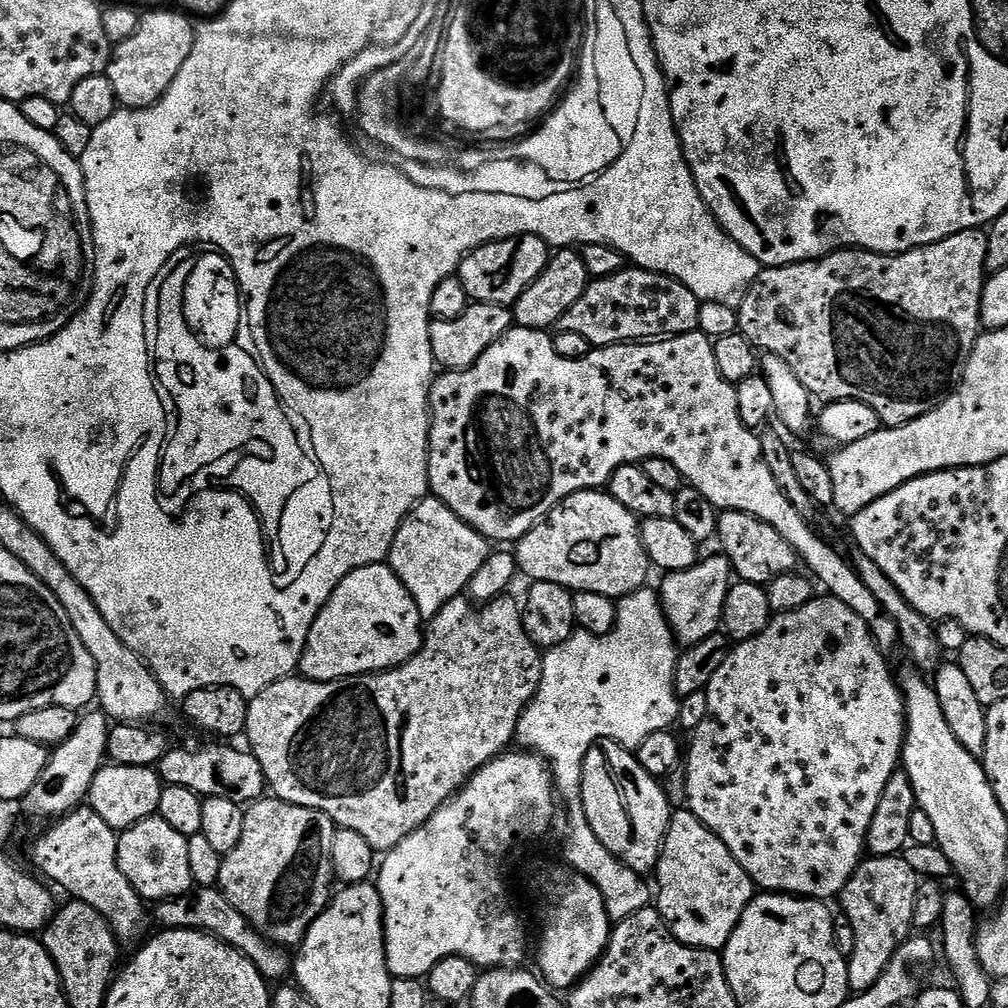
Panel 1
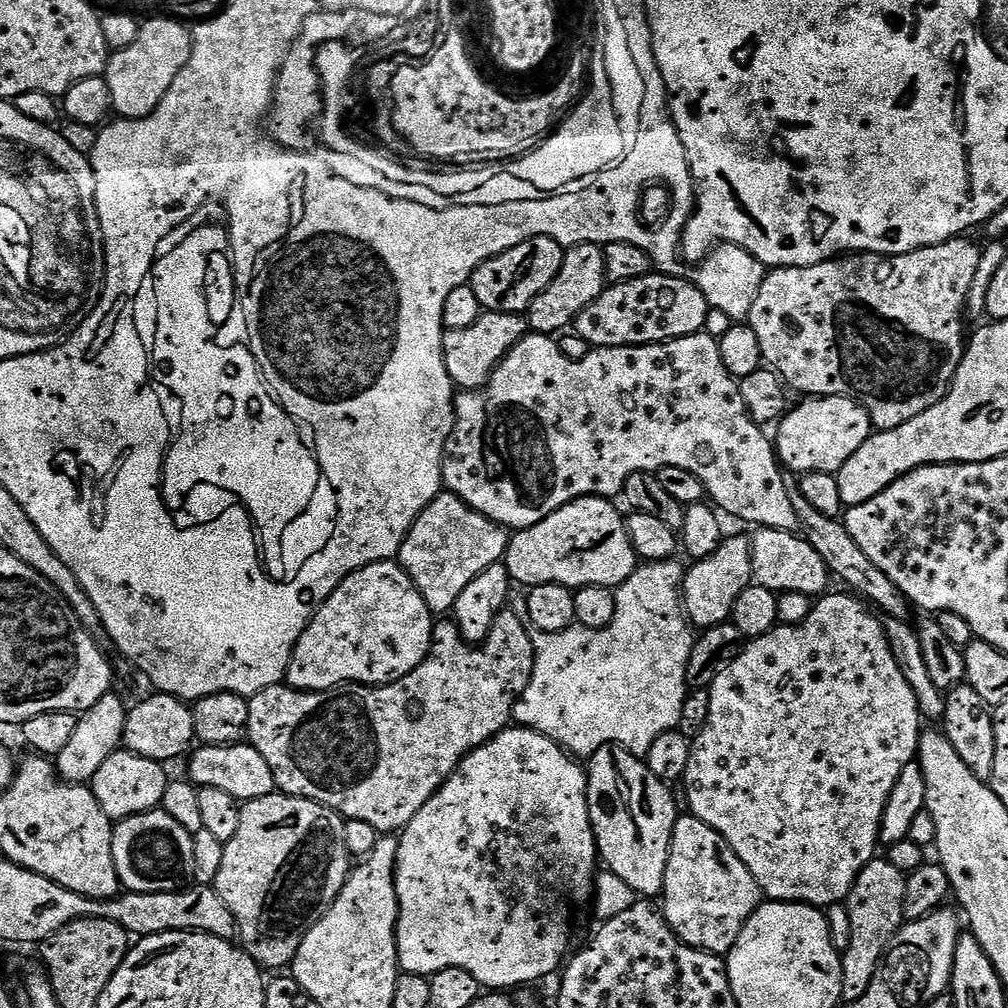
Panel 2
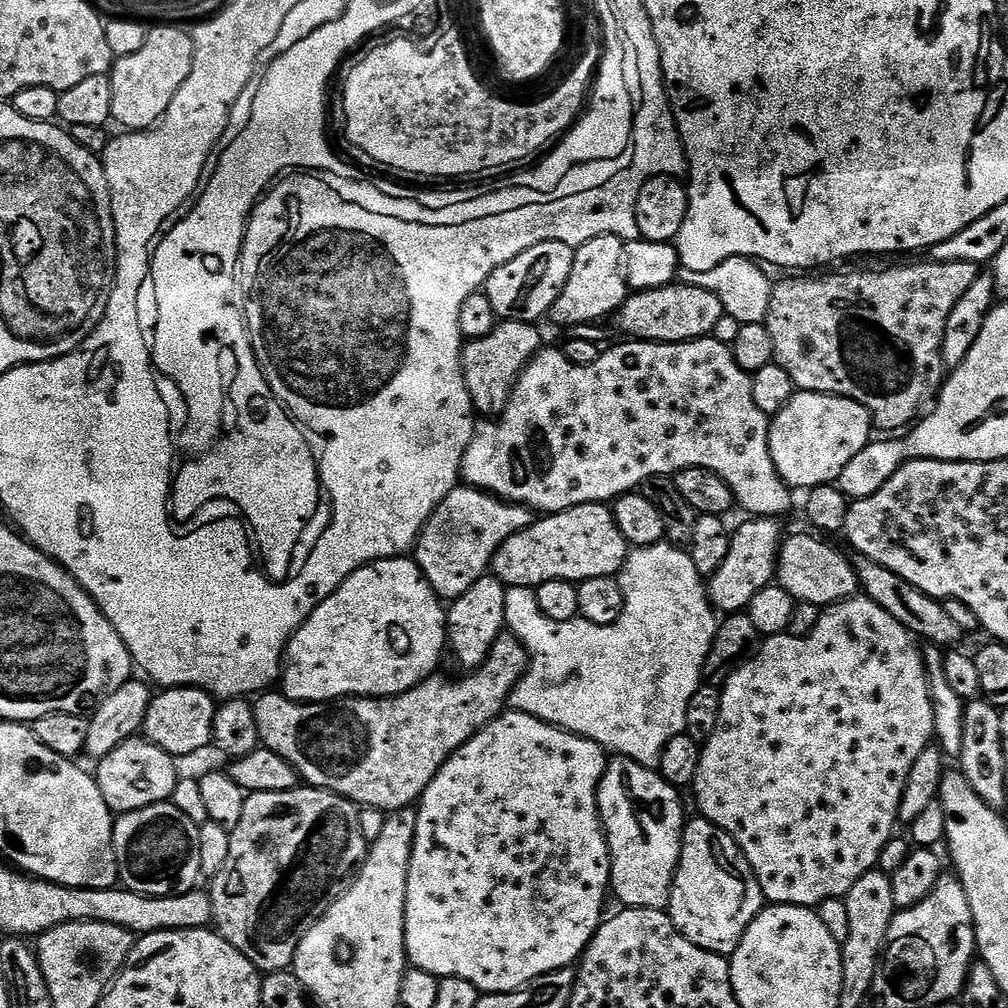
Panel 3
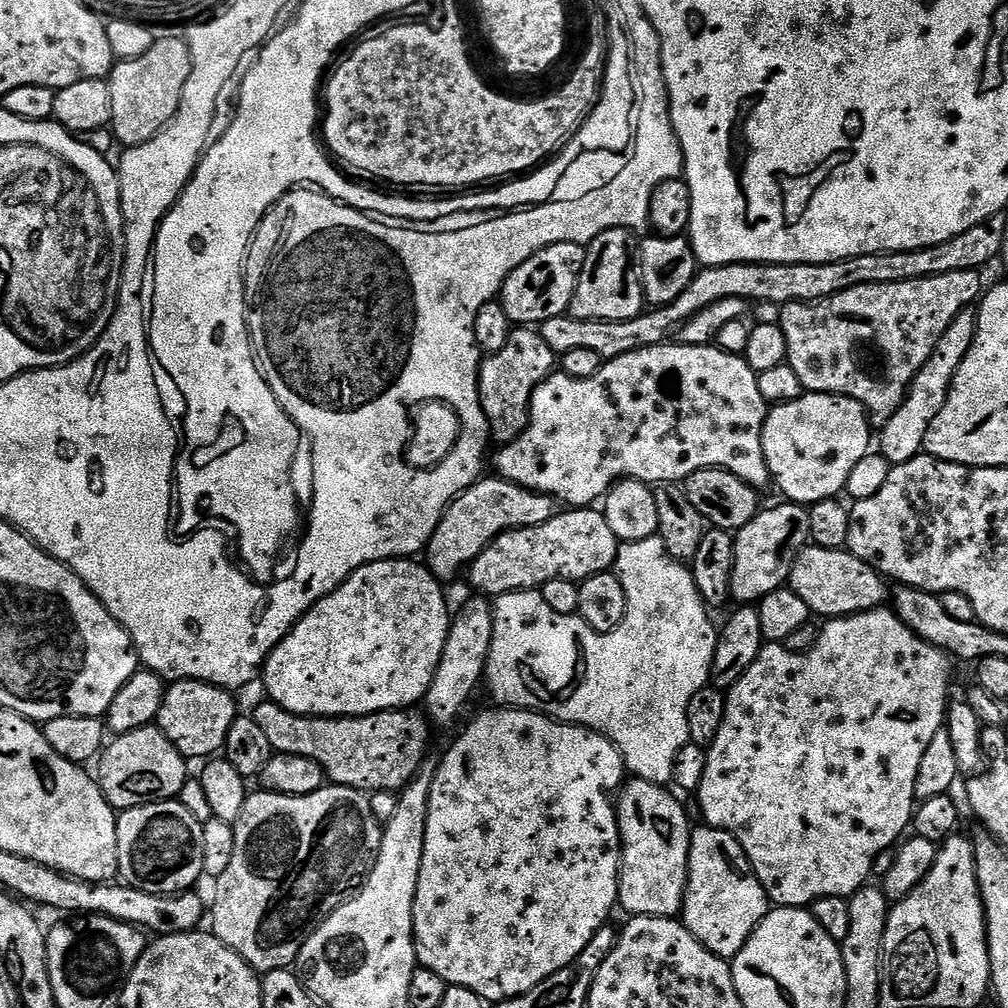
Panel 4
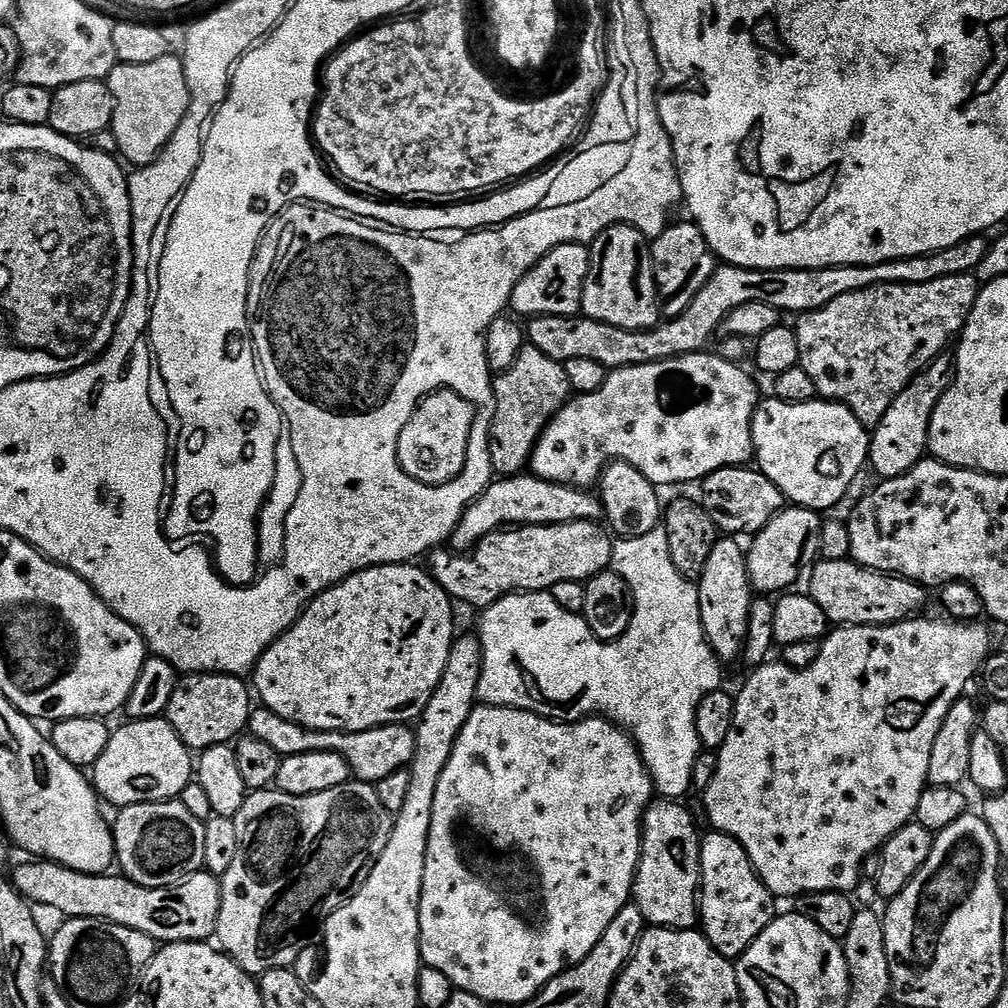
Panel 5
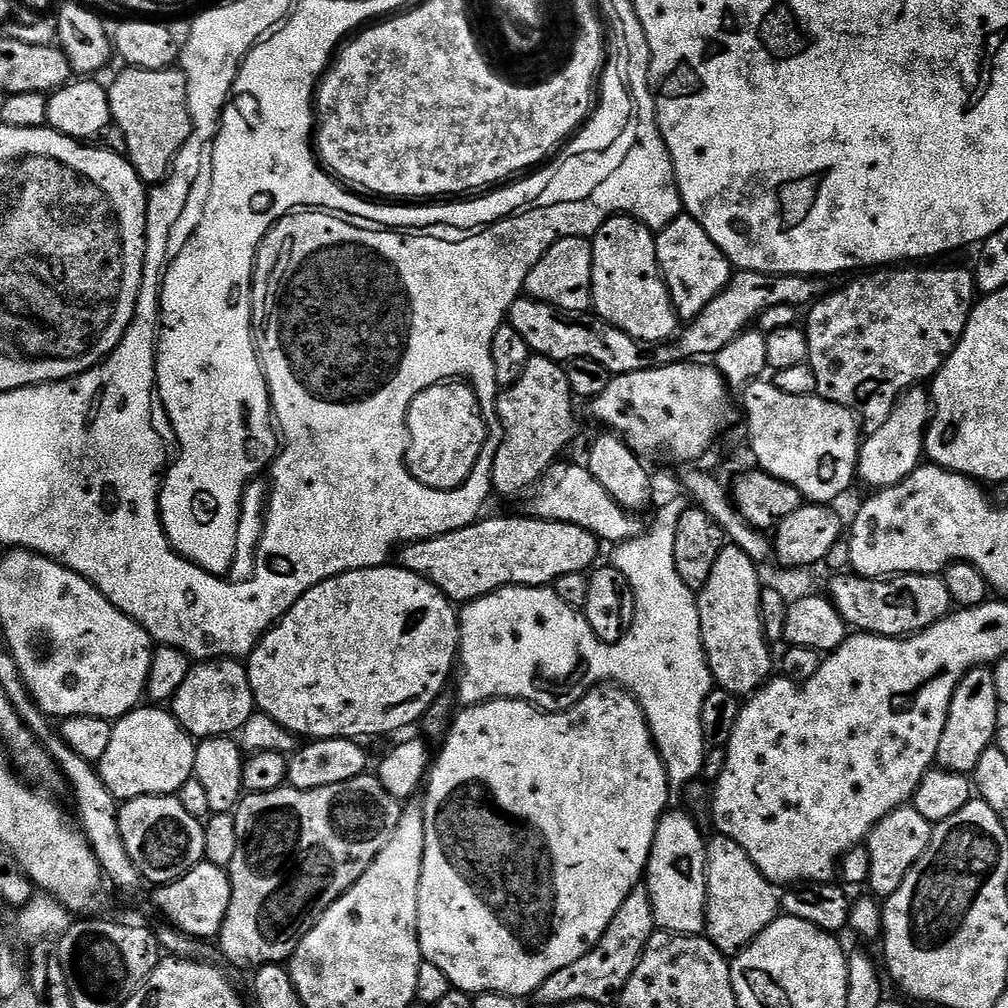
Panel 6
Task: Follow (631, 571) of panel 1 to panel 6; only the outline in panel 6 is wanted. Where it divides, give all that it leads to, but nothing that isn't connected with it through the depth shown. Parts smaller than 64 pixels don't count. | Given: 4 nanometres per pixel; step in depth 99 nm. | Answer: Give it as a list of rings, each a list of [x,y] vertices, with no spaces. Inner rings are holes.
[[[496,516],[493,520],[480,518],[465,528],[429,540],[416,540],[412,544],[405,544],[398,552],[399,563],[406,570],[429,580],[442,595],[460,606],[496,592],[499,588],[552,586],[558,578],[562,578],[562,574],[588,572],[597,563],[596,555],[599,554],[602,544],[590,530],[582,530],[582,526],[566,522],[550,522],[525,516]]]

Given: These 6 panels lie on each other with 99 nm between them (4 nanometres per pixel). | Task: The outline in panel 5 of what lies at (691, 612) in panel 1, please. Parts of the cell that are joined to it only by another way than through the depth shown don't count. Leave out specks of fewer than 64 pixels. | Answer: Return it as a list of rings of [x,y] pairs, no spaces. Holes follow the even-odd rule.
[[[785,506],[777,516],[770,518],[770,522],[766,522],[766,526],[763,530],[751,537],[750,543],[746,548],[748,577],[750,578],[753,589],[760,594],[780,594],[785,590],[791,589],[793,585],[795,585],[792,583],[794,583],[800,575],[803,577],[806,569],[815,564],[820,555],[819,544],[821,525],[821,513],[813,512],[811,508]]]

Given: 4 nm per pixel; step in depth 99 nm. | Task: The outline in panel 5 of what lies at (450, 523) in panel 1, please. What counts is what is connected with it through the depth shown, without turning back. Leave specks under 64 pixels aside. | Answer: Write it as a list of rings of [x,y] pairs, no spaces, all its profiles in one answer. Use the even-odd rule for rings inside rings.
[[[531,474],[506,476],[493,479],[487,490],[466,509],[452,532],[450,544],[457,553],[463,554],[475,548],[479,540],[505,526],[565,524],[575,520],[599,521],[601,516],[599,495],[591,491],[573,488],[571,484],[550,482]]]

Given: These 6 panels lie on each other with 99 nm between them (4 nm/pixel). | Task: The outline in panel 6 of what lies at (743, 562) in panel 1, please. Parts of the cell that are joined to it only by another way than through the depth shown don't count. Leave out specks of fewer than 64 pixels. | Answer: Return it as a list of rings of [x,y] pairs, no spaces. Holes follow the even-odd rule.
[[[836,574],[831,579],[831,602],[849,629],[875,636],[915,636],[954,608],[950,590],[946,590],[946,582],[939,575],[890,576],[875,580],[869,576]]]

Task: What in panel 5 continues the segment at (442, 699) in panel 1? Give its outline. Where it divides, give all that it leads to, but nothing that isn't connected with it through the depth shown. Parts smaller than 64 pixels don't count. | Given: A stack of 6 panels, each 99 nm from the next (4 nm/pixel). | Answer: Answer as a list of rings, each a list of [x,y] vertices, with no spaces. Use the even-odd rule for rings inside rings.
[[[256,706],[248,720],[247,731],[262,738],[280,757],[293,756],[303,752],[337,752],[346,758],[353,777],[366,784],[376,784],[386,774],[392,774],[411,765],[414,758],[414,731],[408,724],[387,724],[361,732],[312,732],[309,728],[298,726],[270,709]]]

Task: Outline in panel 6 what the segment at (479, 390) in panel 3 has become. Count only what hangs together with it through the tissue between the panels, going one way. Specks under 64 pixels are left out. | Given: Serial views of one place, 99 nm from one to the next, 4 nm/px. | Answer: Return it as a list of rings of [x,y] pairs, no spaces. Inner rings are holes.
[[[535,354],[526,362],[522,378],[501,391],[496,409],[504,435],[499,437],[492,467],[492,486],[497,497],[516,496],[535,489],[548,469],[563,457],[560,455],[564,447],[576,432],[572,402],[574,395],[564,364]]]

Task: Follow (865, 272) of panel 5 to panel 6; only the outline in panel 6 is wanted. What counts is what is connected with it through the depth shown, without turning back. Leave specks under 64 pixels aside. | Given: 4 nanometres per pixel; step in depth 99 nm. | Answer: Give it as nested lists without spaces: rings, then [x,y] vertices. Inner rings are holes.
[[[733,271],[732,280],[710,302],[710,306],[706,306],[706,310],[702,310],[698,318],[687,321],[683,325],[678,336],[680,344],[668,342],[655,349],[655,363],[674,364],[685,358],[715,358],[723,347],[751,325],[748,324],[751,320],[752,323],[759,321],[760,315],[770,310],[770,306],[811,305],[829,291],[828,284],[827,279],[811,276],[776,276],[772,272]],[[521,294],[510,306],[506,323],[518,330],[533,354],[550,357],[563,364],[572,359],[592,359],[604,366],[612,376],[630,374],[646,367],[645,345],[595,314],[563,312],[546,302],[538,302],[527,294]]]

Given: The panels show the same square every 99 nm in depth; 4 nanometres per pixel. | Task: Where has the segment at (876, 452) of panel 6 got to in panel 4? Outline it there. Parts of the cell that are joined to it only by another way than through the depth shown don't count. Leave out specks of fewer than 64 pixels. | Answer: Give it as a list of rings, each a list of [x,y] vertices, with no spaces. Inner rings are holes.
[[[975,307],[964,308],[956,315],[954,322],[950,322],[950,326],[946,326],[942,338],[938,338],[938,346],[934,348],[934,352],[927,359],[926,365],[922,366],[922,370],[912,380],[908,393],[898,410],[879,431],[878,444],[880,440],[880,448],[878,450],[889,465],[905,464],[906,461],[912,460],[913,457],[921,453],[929,426],[945,404],[958,366],[965,360],[970,346],[974,346],[974,334],[978,330],[976,314]]]

